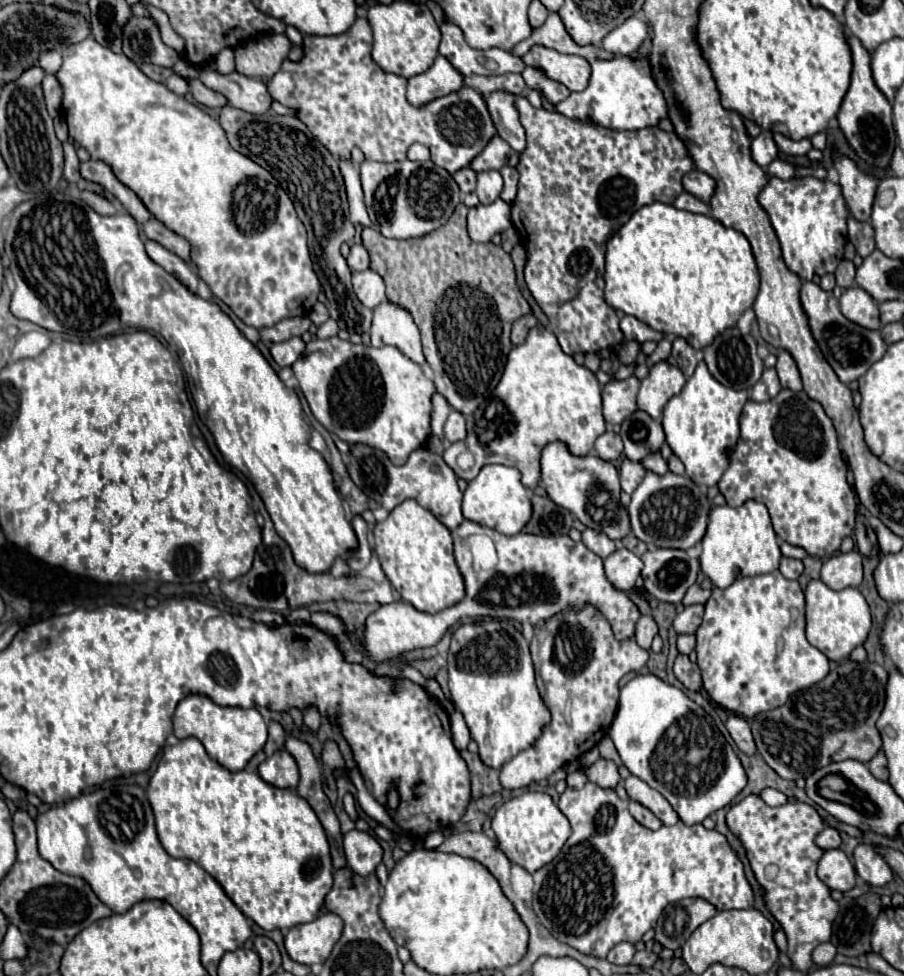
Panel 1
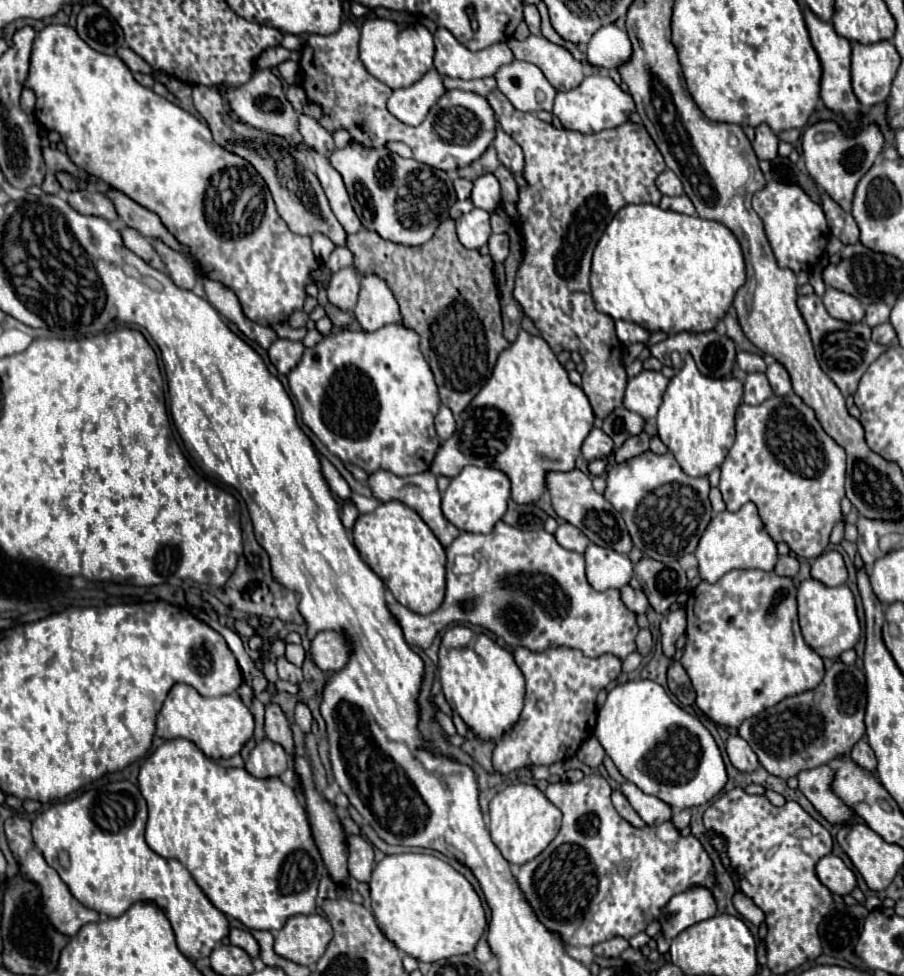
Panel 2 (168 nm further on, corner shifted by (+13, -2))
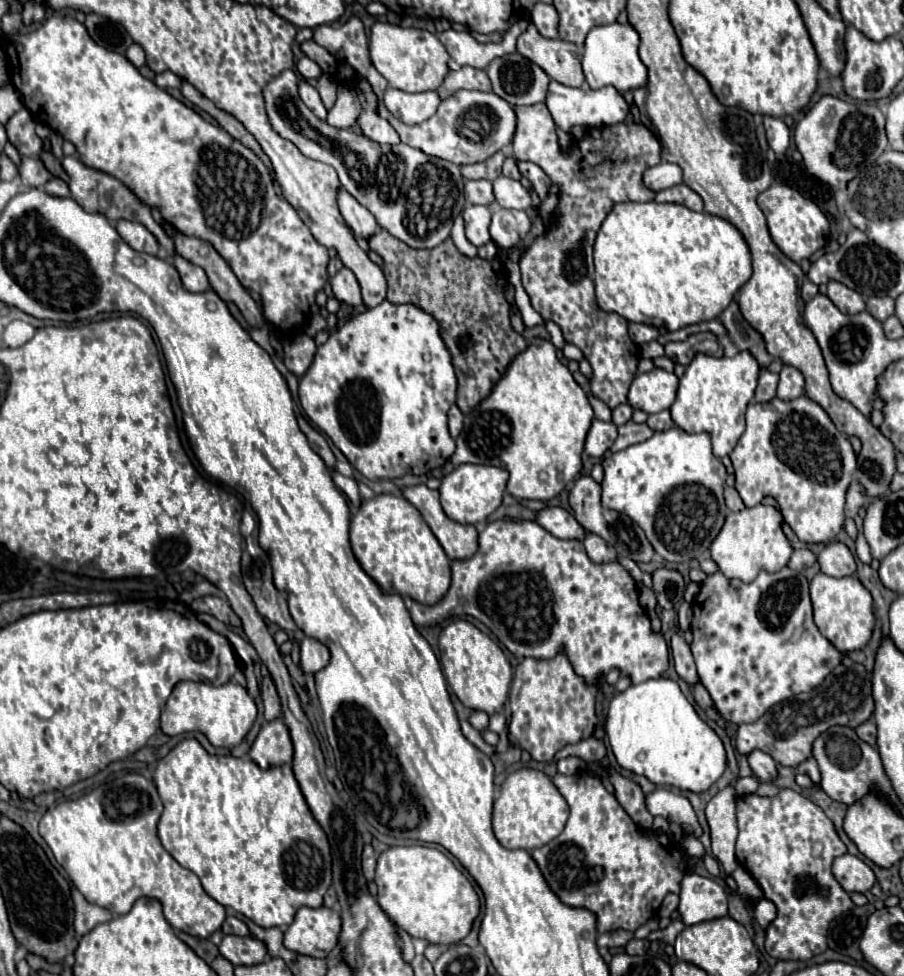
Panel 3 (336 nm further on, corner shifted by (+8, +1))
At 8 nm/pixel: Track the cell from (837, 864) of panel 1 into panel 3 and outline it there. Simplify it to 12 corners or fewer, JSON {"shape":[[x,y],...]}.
{"shape":[[853,854],[835,858],[833,876],[847,892],[867,892],[873,870]]}

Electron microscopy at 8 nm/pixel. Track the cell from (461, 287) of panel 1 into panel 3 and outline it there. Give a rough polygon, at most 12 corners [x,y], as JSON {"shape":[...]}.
{"shape":[[387,230],[387,300],[441,324],[471,412],[527,348],[499,260]]}

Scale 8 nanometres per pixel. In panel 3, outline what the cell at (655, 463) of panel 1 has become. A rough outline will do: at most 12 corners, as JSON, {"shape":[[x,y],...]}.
{"shape":[[625,422],[611,446],[613,452],[653,436],[647,424]]}

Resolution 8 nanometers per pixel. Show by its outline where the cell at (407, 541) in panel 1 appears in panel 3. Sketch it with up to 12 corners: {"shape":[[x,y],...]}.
{"shape":[[403,496],[351,520],[361,568],[385,594],[435,604],[451,560]]}

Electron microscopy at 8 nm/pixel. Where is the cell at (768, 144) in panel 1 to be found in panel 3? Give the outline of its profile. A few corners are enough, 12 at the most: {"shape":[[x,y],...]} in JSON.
{"shape":[[763,116],[767,142],[777,156],[785,154],[791,140],[787,124]]}

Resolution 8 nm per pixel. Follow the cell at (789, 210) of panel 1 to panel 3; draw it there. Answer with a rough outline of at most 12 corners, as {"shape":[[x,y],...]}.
{"shape":[[795,188],[757,196],[773,242],[793,262],[825,246],[827,216]]}

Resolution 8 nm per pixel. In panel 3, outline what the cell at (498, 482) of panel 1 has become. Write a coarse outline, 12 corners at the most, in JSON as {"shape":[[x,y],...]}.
{"shape":[[455,466],[439,486],[445,514],[481,524],[499,508],[507,470]]}

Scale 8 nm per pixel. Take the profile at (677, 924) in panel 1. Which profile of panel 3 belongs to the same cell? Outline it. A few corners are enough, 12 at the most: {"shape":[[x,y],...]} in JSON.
{"shape":[[687,872],[679,914],[687,926],[727,916],[713,878]]}

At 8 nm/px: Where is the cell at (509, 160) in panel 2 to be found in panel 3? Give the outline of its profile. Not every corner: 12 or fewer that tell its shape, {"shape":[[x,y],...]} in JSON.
{"shape":[[519,162],[523,176],[531,180],[545,202],[551,178],[531,162]]}

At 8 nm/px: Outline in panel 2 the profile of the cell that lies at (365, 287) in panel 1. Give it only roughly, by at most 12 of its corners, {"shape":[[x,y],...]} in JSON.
{"shape":[[354,267],[340,269],[328,285],[328,299],[352,311],[360,295]]}

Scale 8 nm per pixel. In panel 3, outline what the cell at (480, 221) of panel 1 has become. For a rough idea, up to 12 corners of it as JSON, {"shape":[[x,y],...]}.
{"shape":[[487,206],[463,210],[465,234],[471,244],[491,242],[491,210]]}

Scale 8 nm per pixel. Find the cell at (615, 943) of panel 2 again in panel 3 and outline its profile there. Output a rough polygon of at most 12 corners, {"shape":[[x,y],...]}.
{"shape":[[613,930],[601,934],[597,945],[619,948],[625,946],[633,932]]}

